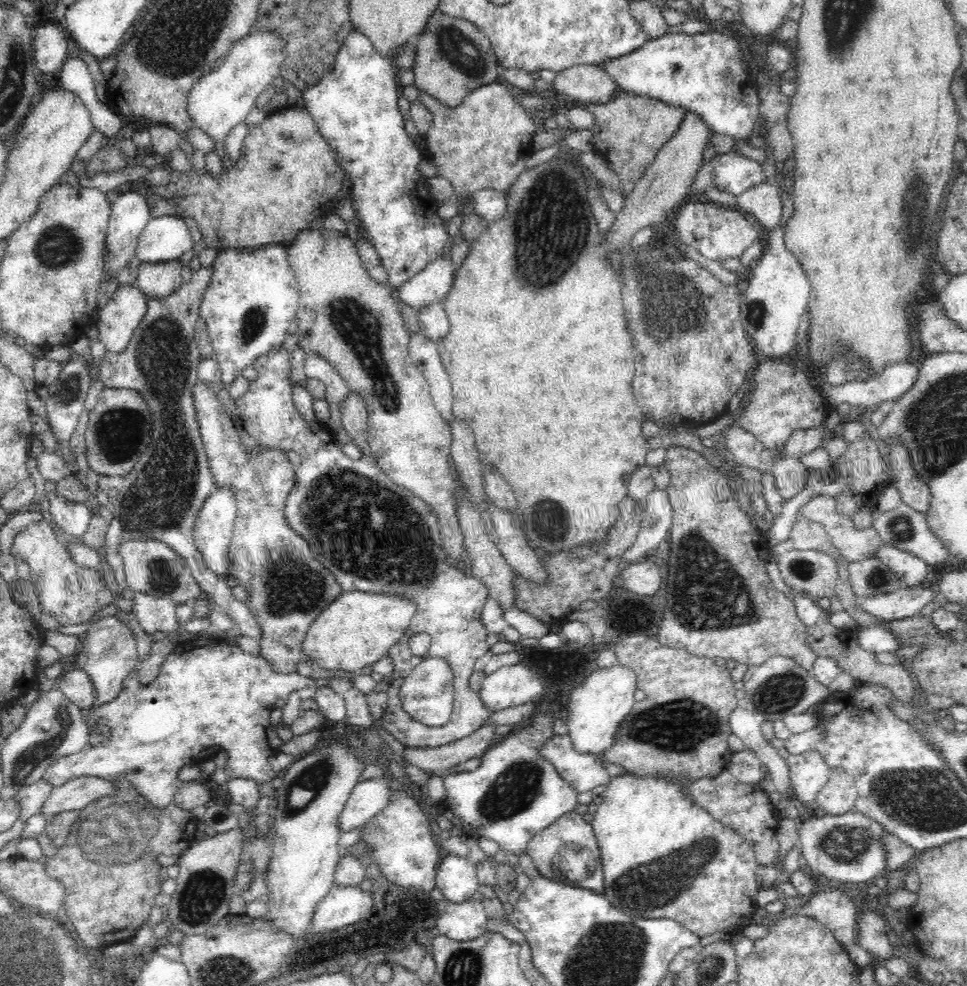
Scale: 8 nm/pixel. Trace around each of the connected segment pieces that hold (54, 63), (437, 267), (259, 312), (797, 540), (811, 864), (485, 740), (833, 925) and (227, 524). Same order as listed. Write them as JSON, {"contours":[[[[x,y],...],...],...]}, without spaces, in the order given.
{"contours":[[[[44,24],[33,38],[35,65],[44,74],[57,75],[68,55],[68,37],[63,26]]],[[[447,250],[395,290],[395,295],[417,312],[434,303],[442,303],[452,288],[458,266],[452,263]]],[[[274,243],[256,248],[226,248],[217,254],[199,316],[207,324],[215,359],[222,373],[221,382],[225,383],[217,398],[234,422],[240,411],[230,397],[232,382],[262,355],[282,348],[288,326],[297,318],[298,306],[298,281],[286,259],[284,245]]],[[[801,513],[795,514],[794,526],[790,530],[789,538],[792,538],[795,548],[798,550],[816,550],[840,561],[840,551],[832,545],[830,536],[824,527],[817,522],[806,520]]],[[[852,810],[848,813],[828,813],[820,818],[811,813],[810,819],[802,822],[798,830],[801,866],[819,881],[865,886],[889,863],[889,850],[883,838],[886,832],[885,826],[868,813]]],[[[486,723],[466,736],[440,748],[404,748],[404,759],[429,774],[444,775],[449,768],[470,758],[480,757],[496,736],[494,724]]],[[[832,889],[805,898],[802,904],[795,903],[801,916],[810,917],[832,931],[835,939],[841,942],[858,968],[866,967],[872,955],[856,943],[855,921],[860,913],[859,902],[852,900],[844,892]]],[[[218,488],[206,498],[205,504],[199,510],[193,535],[195,545],[204,557],[207,570],[220,576],[228,575],[229,570],[229,548],[233,537],[233,524],[237,515],[234,492]]]]}

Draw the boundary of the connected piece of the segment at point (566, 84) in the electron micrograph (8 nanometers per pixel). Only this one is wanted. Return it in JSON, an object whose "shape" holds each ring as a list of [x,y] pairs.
{"shape":[[[576,65],[556,73],[550,88],[570,96],[579,105],[610,103],[620,89],[598,65]]]}

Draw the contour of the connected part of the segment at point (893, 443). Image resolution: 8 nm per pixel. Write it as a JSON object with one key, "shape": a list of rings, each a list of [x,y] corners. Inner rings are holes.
{"shape":[[[895,436],[888,440],[887,446],[890,449],[893,470],[895,470],[894,484],[902,496],[902,502],[914,509],[920,509],[926,517],[927,506],[931,504],[931,493],[928,485],[917,475],[917,470],[913,469],[907,446]]]}

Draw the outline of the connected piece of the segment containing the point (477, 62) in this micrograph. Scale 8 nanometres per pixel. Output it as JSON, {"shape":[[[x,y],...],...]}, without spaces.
{"shape":[[[436,10],[425,32],[414,41],[416,58],[411,68],[414,88],[436,97],[441,104],[458,105],[471,89],[494,82],[500,74],[492,43],[476,24],[465,19]]]}

